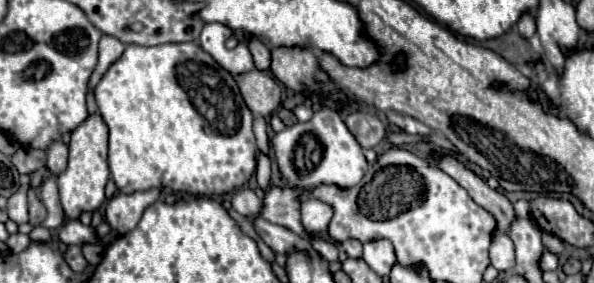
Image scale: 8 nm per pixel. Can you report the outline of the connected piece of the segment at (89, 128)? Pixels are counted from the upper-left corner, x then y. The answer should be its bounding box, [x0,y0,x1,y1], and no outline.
[58,115,110,221]

